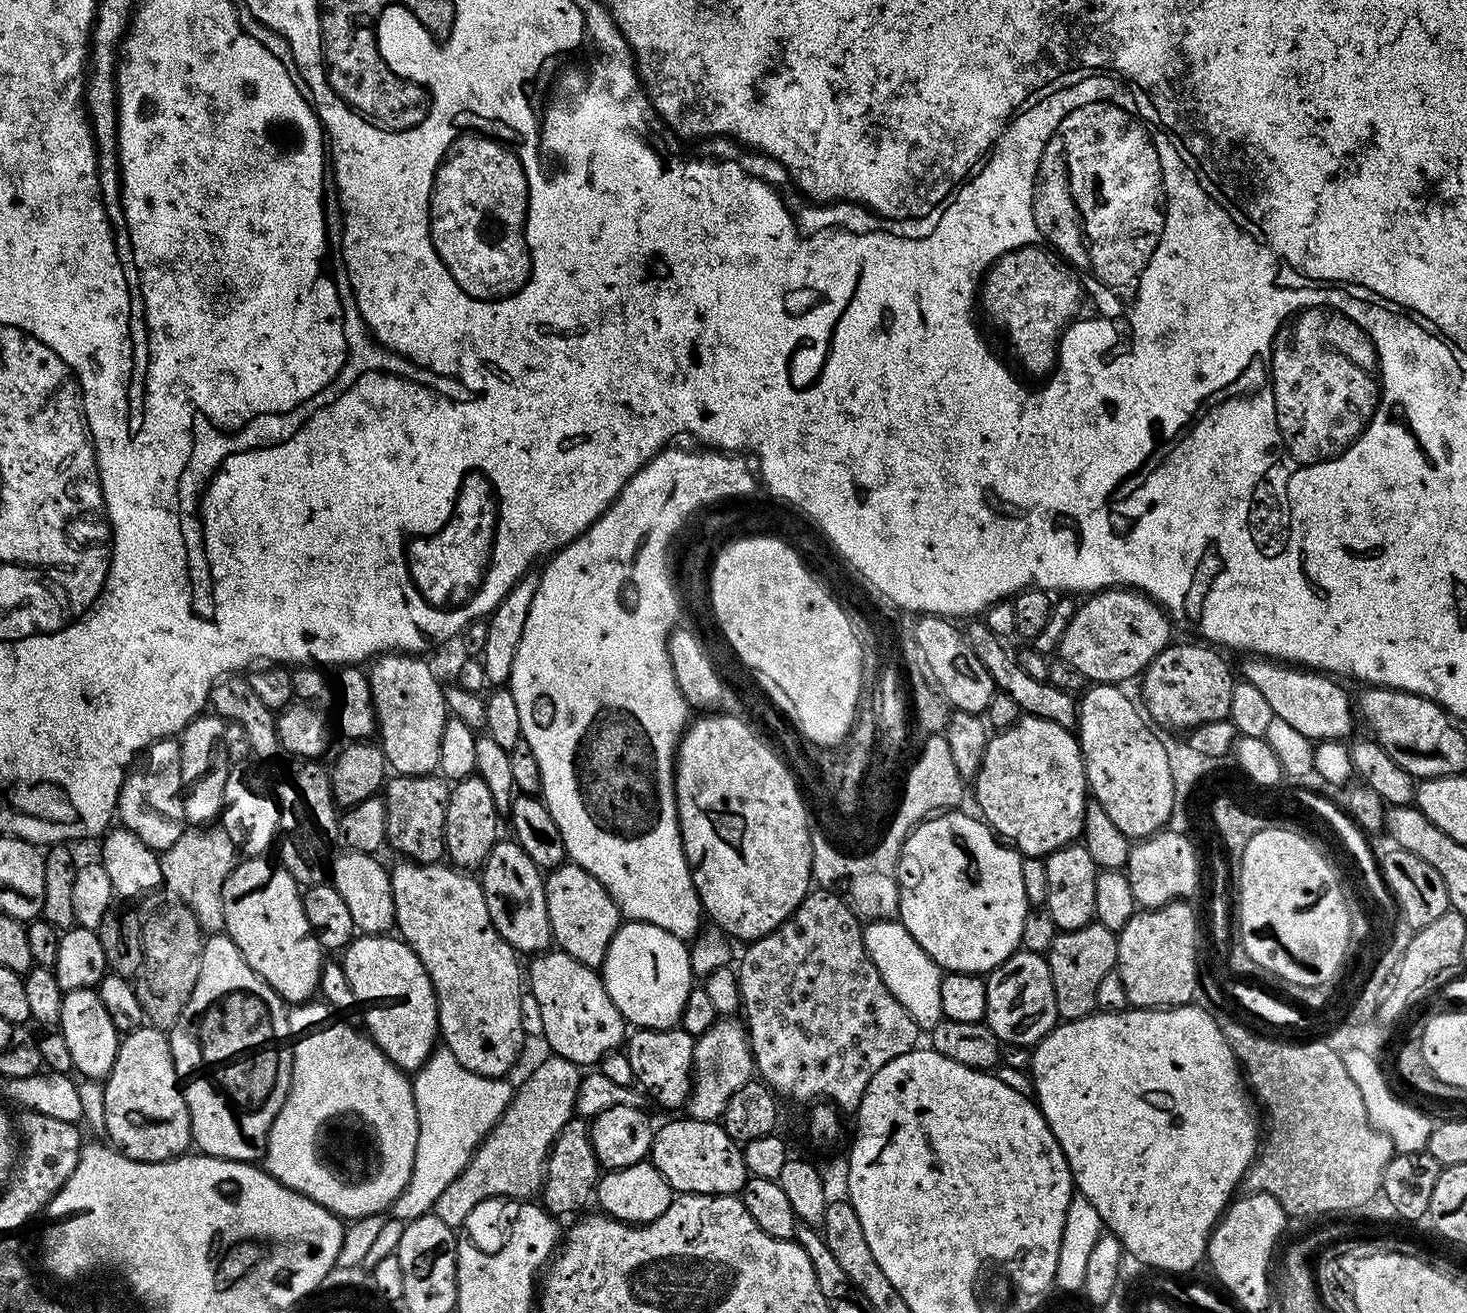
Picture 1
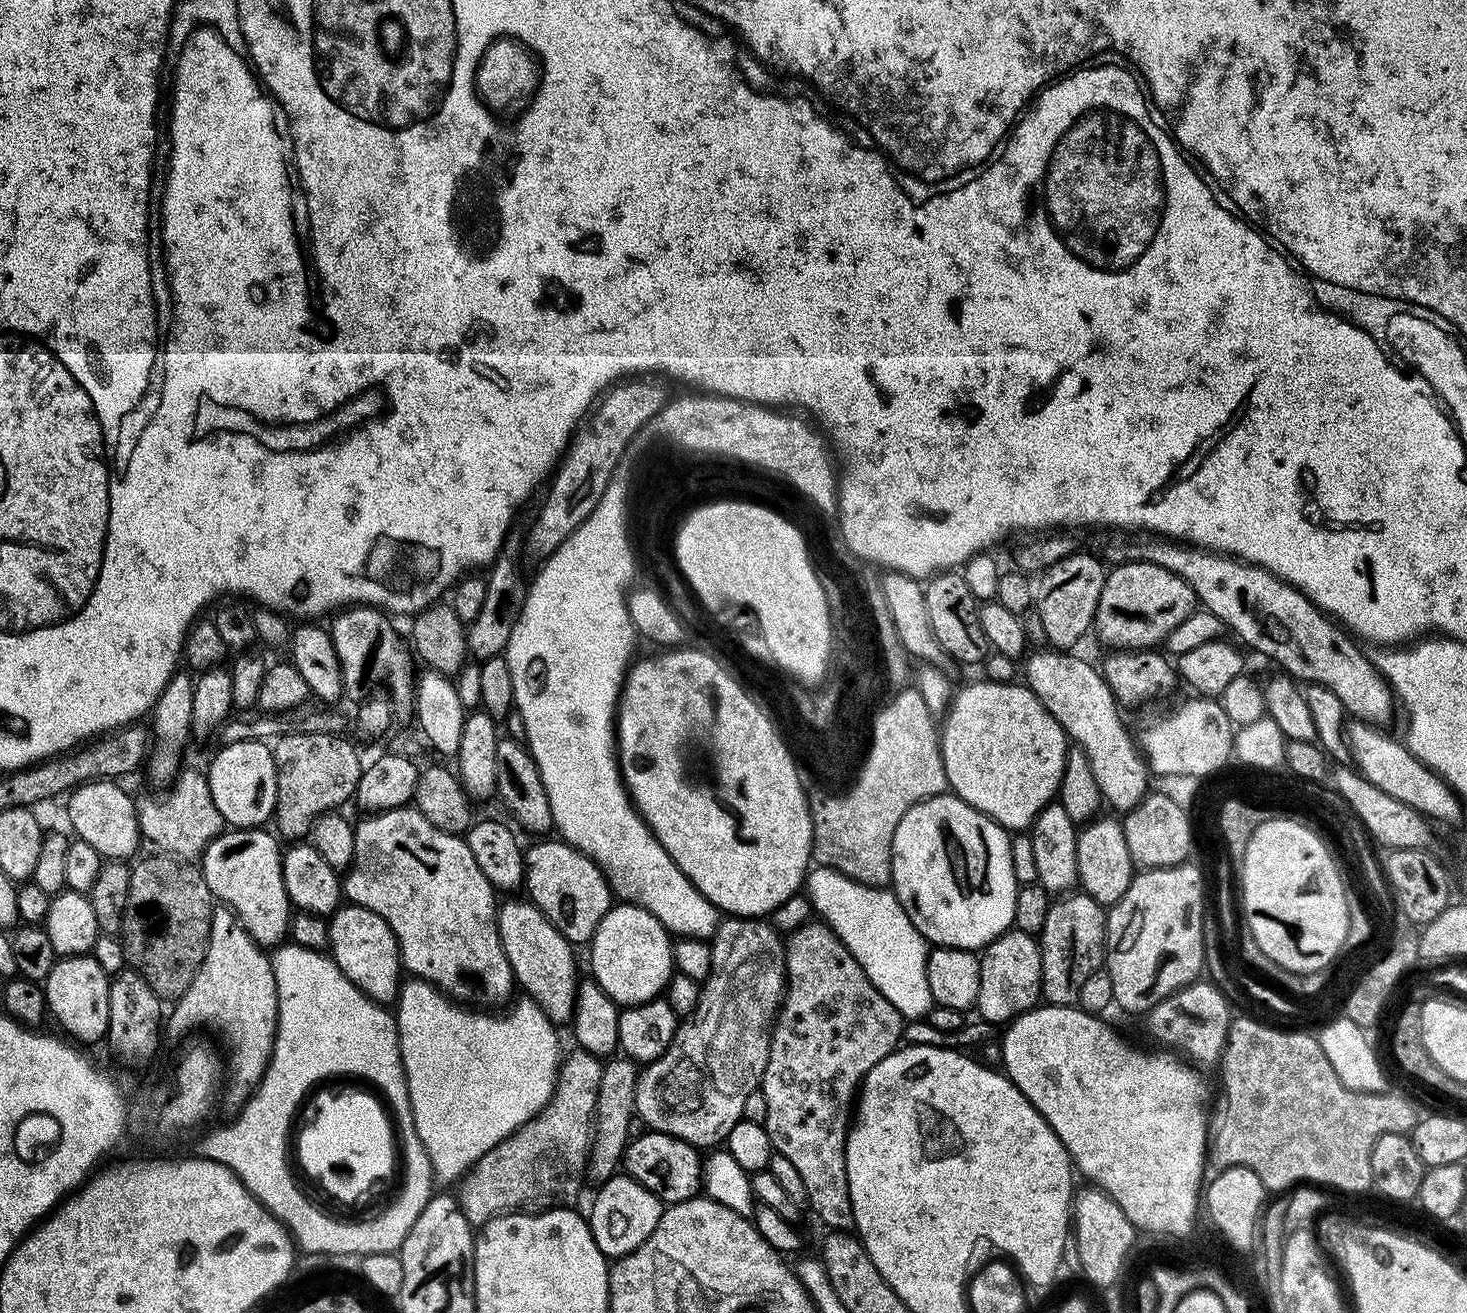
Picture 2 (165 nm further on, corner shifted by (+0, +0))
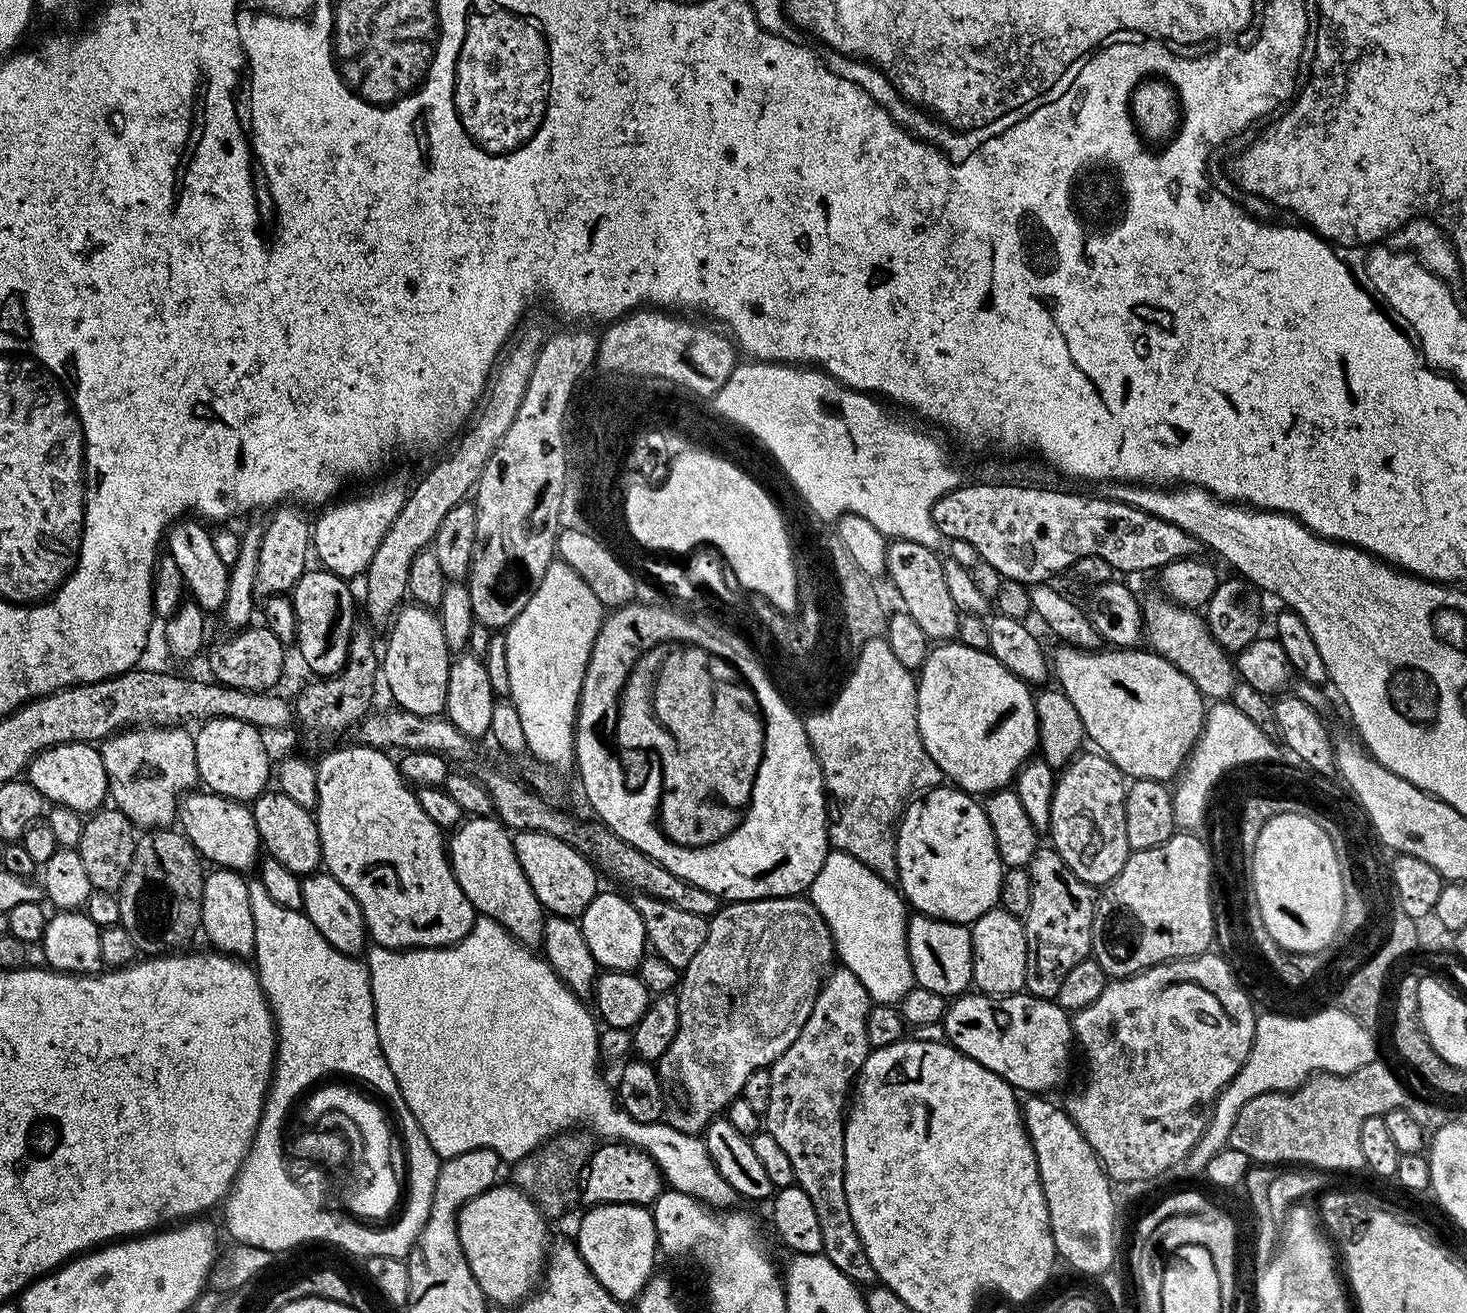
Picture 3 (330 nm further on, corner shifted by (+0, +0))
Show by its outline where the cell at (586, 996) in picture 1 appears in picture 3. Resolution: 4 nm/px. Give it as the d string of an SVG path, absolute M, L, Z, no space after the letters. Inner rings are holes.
M492 816L465 819L451 833L446 851L462 894L466 894L480 916L489 916L525 946L536 946L543 941L546 909L538 902L538 894L534 894L518 862L509 829L499 819Z

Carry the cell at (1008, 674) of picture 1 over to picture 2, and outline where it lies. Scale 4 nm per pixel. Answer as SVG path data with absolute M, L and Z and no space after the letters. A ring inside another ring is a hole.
M945 570L931 577L924 589L924 597L934 638L938 638L944 653L953 661L979 665L989 655L990 641L982 630L978 601L970 592L963 575L956 570Z

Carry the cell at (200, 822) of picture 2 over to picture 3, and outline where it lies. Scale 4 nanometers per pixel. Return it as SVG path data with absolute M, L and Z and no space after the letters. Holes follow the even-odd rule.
M132 726L107 737L99 745L111 803L119 808L122 814L126 814L126 818L130 818L133 825L150 824L146 826L153 829L167 829L177 819L178 805L182 797L197 787L196 738L191 731L188 733L184 728L187 727Z

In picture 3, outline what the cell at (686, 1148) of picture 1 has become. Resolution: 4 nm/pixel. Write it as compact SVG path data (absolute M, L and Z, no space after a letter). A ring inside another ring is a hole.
M604 1142L588 1159L586 1175L582 1180L582 1200L585 1205L639 1204L655 1205L660 1193L665 1191L666 1181L660 1167L648 1153L627 1142Z

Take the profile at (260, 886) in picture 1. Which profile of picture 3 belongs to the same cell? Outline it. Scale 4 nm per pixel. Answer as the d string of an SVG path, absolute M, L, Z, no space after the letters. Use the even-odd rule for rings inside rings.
M207 790L193 791L185 795L178 805L178 824L201 857L208 862L213 860L213 865L245 870L252 863L253 867L261 855L262 845L254 814L247 803L239 800L231 800Z

